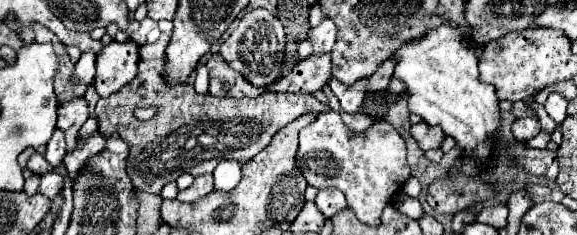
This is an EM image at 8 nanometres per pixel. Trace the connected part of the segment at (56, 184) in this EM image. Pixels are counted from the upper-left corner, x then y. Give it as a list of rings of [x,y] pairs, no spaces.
[[[48,172],[48,174],[44,174],[44,176],[40,178],[40,188],[38,188],[38,192],[44,194],[46,198],[58,196],[60,190],[62,190],[62,176],[60,176],[60,174]]]

